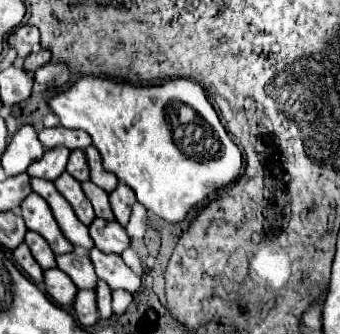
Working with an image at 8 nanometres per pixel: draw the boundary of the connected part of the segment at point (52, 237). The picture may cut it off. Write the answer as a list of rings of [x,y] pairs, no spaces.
[[[31,193],[21,203],[21,215],[25,219],[27,229],[39,233],[49,243],[55,255],[73,251],[73,245],[67,243],[67,239],[61,235],[61,229],[57,227],[57,221],[53,219],[53,213],[49,211],[45,199],[41,199],[37,193]]]

